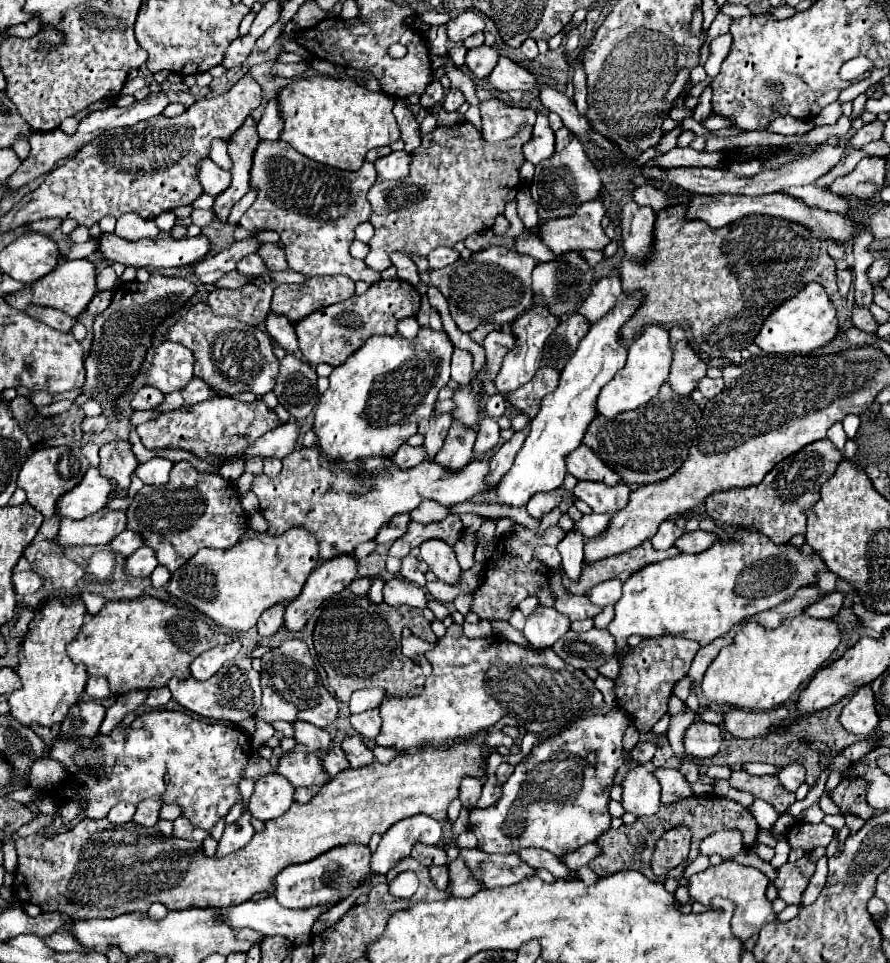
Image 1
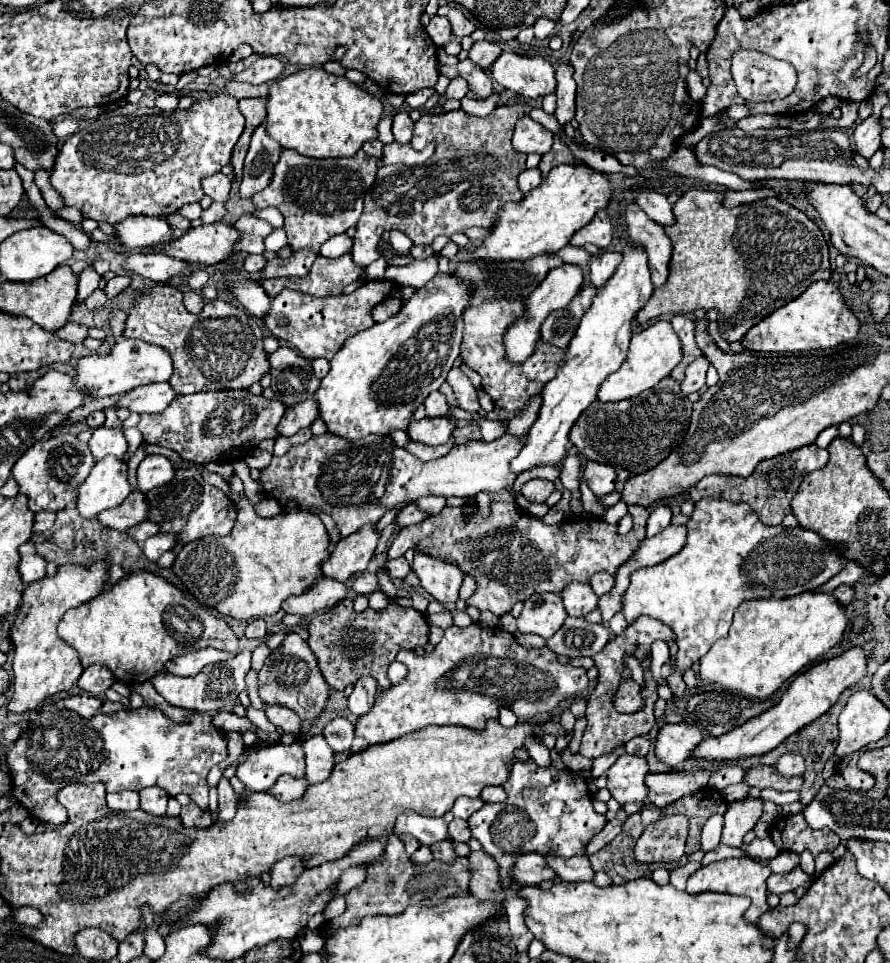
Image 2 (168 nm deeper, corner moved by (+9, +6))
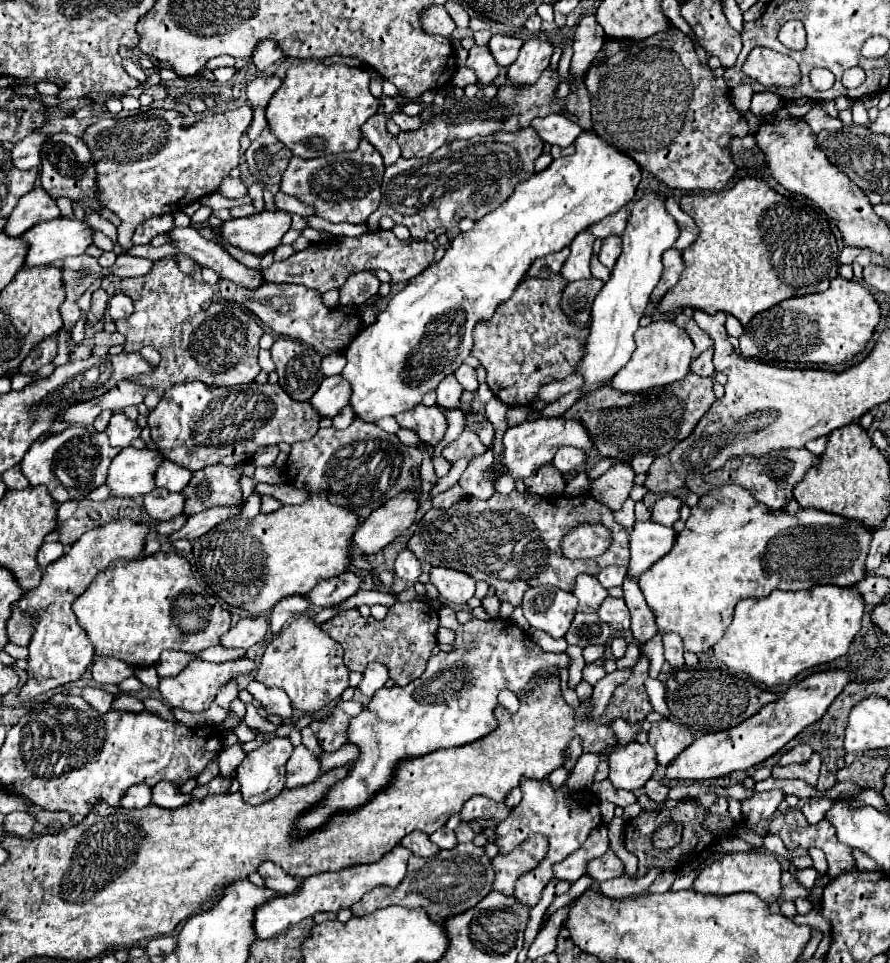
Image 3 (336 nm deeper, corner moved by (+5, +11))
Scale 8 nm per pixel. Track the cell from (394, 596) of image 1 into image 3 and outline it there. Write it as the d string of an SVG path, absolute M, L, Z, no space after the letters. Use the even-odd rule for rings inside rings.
M348 571L338 577L330 577L326 581L318 581L318 585L304 597L310 601L310 605L326 609L332 605L340 605L342 601L352 597L360 587L362 587L362 579L356 573Z

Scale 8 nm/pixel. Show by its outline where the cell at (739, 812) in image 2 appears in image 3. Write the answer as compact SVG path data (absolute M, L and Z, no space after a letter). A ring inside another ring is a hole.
M774 789L774 791L756 793L752 799L742 801L744 821L750 825L756 825L762 819L770 819L774 815L774 811L778 809L778 805L784 801L784 797L786 797L784 791Z

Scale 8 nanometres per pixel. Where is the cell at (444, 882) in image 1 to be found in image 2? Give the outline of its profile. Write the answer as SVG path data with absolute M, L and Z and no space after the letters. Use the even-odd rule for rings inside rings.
M446 840L446 842L436 842L436 844L430 846L430 850L432 850L432 856L434 856L436 860L440 860L440 862L452 862L452 860L456 858L450 840Z

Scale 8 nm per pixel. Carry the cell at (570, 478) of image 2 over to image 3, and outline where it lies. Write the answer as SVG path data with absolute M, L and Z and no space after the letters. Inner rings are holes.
M562 447L558 449L558 453L554 455L552 465L560 471L560 473L572 473L576 469L580 469L580 465L586 461L586 453L582 449L574 449L574 447Z

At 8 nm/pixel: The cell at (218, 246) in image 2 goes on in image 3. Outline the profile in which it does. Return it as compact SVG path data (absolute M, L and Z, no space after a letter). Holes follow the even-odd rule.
M262 211L252 217L226 221L220 231L222 239L250 253L264 255L270 249L276 249L284 233L292 225L292 215L288 211Z

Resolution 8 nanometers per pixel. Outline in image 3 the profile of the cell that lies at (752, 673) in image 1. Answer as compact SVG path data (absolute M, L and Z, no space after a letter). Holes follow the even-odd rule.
M816 585L806 591L794 591L794 593L774 591L762 599L742 599L734 609L734 619L726 629L724 637L714 645L714 655L720 661L724 661L730 669L744 671L752 679L764 683L766 687L786 685L798 673L846 655L852 639L860 631L862 615L864 615L864 601L854 587Z

